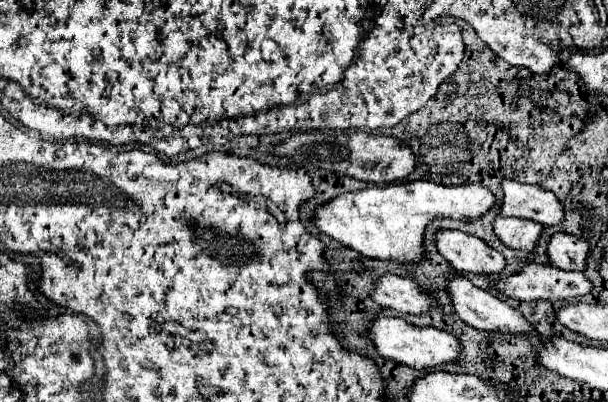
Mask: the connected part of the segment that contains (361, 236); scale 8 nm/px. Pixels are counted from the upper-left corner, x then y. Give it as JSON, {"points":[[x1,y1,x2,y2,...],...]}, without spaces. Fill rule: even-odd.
{"points":[[433,181,389,183,385,187,371,185,363,191,351,191,333,197,331,201,315,207,313,225,339,241,341,245,359,251,373,259,393,259,401,263,417,263,421,259,423,229,433,217,451,219,477,219,493,207,493,193,485,187,471,183,459,187,443,187]]}

